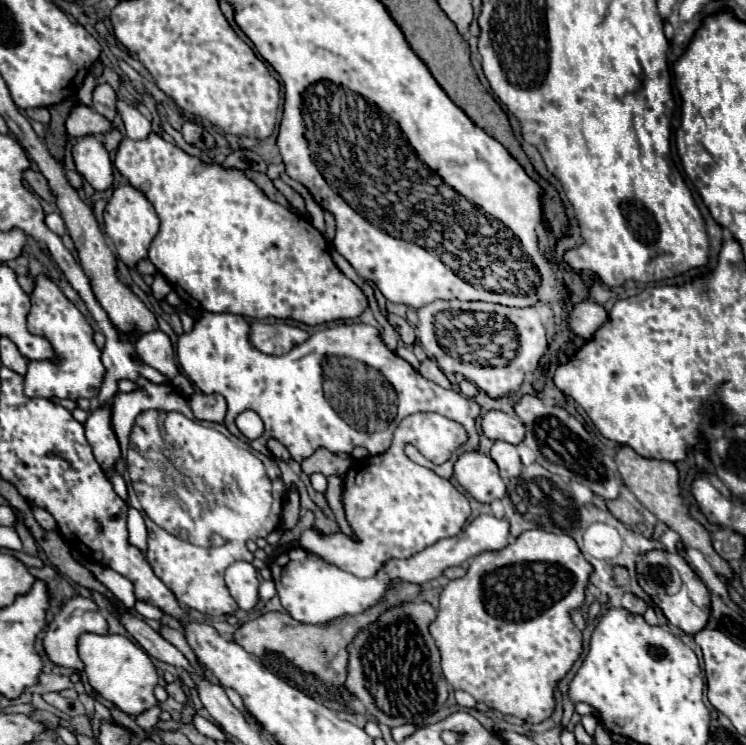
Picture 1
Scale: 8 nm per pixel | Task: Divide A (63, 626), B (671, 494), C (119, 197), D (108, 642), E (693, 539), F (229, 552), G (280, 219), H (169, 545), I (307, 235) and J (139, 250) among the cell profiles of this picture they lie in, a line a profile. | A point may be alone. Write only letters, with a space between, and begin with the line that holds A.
A
B E
C J
D
F H
G I

